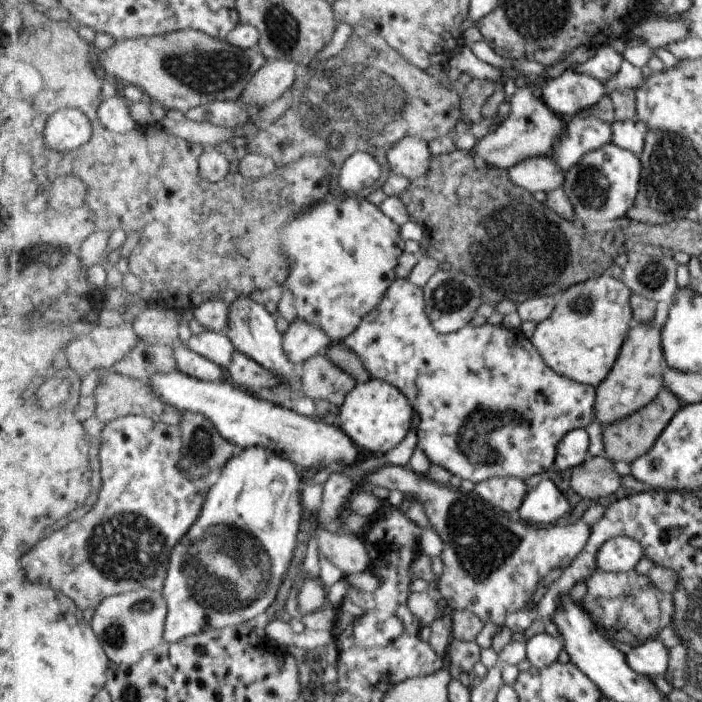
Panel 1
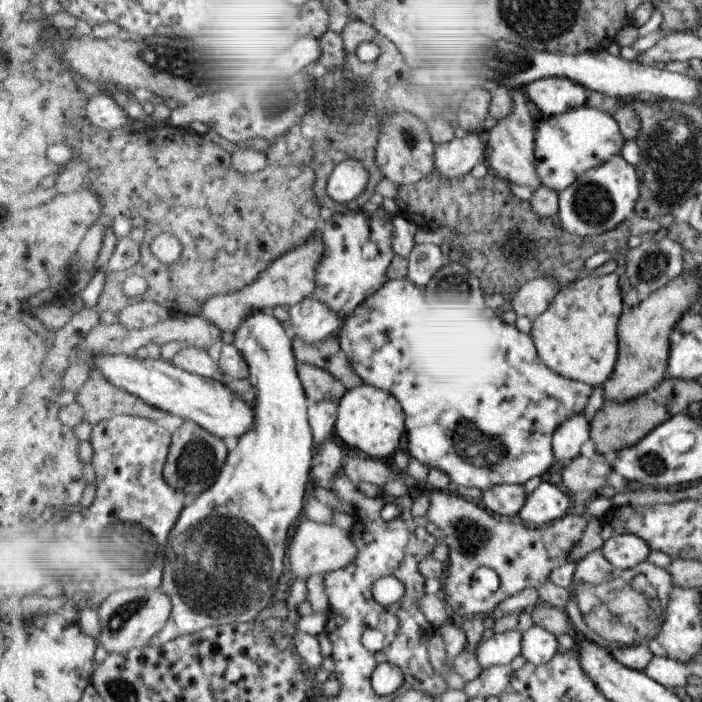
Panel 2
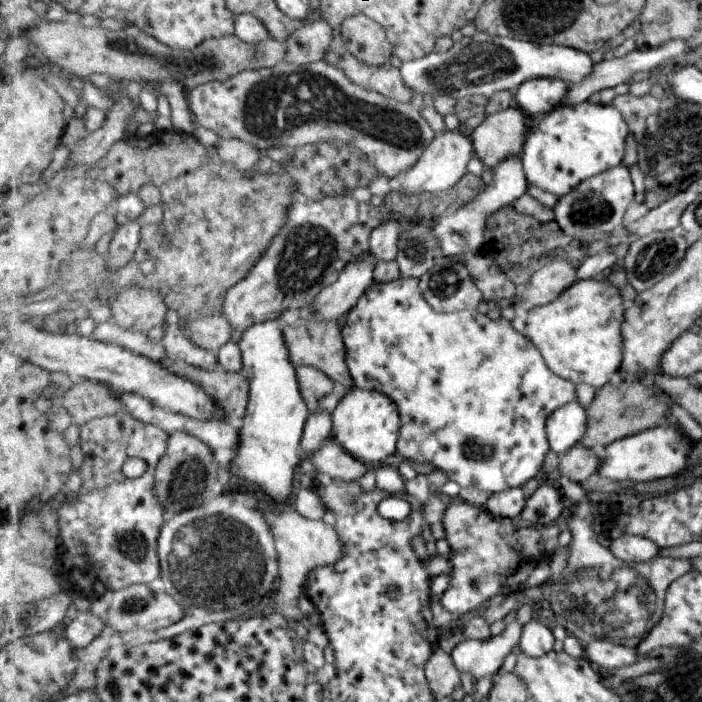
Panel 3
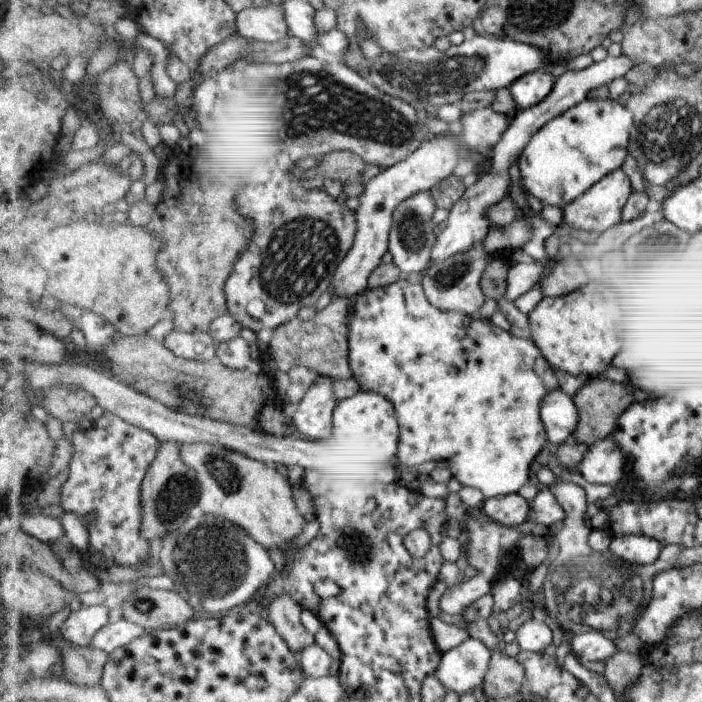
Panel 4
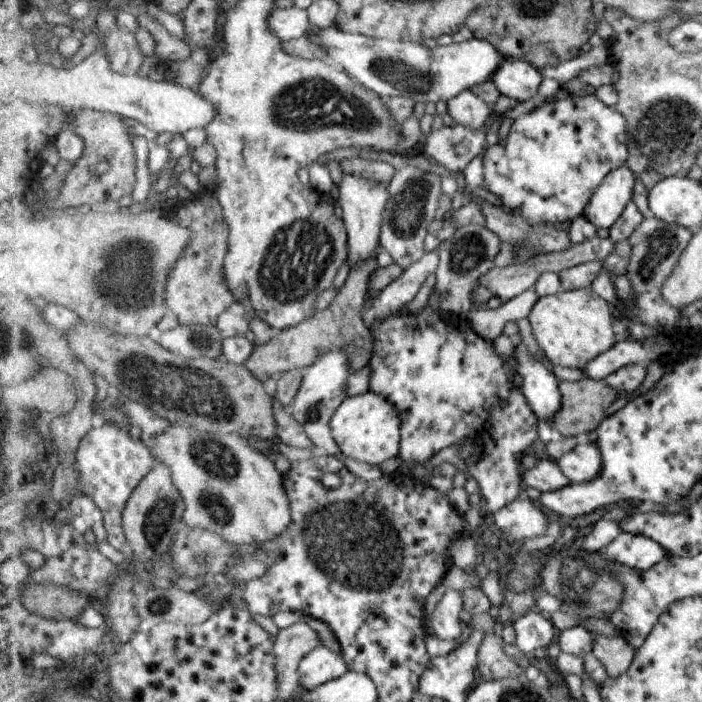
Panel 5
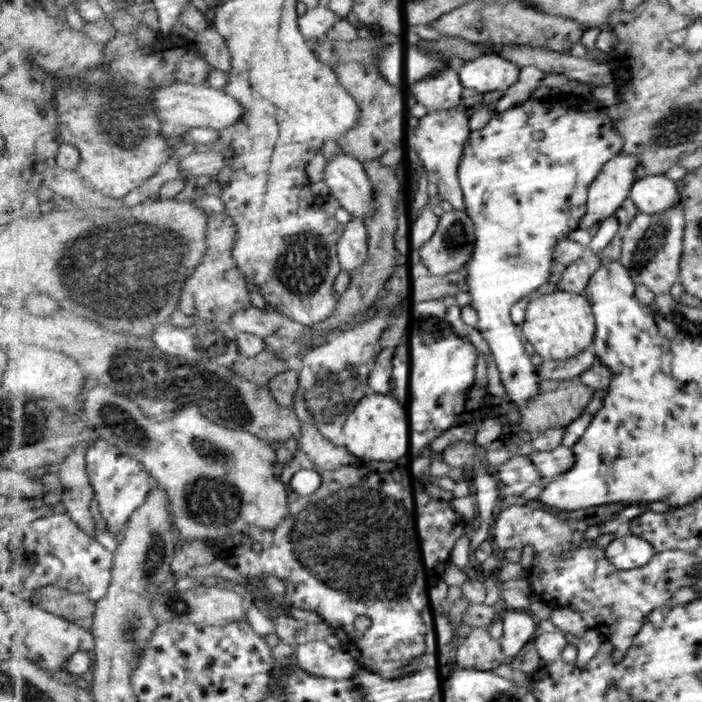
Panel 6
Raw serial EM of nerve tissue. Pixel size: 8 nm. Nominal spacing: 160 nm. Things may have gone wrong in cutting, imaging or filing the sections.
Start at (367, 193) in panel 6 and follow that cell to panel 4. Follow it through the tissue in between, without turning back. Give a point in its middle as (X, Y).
(439, 158)

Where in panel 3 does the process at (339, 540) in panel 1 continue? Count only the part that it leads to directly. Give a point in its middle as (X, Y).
(305, 545)

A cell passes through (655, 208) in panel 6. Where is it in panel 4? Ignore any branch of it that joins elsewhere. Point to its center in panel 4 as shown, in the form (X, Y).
(697, 206)

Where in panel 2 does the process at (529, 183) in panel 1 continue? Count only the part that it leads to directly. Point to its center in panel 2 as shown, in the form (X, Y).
(512, 145)

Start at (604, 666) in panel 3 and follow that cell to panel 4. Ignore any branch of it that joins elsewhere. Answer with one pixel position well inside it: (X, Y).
(596, 646)

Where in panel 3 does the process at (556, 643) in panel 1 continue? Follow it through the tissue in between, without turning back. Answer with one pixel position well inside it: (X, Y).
(538, 640)

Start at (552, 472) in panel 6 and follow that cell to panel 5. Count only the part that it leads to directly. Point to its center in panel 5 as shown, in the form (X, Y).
(584, 465)

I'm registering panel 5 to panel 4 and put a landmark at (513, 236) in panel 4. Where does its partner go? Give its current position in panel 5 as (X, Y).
(513, 236)

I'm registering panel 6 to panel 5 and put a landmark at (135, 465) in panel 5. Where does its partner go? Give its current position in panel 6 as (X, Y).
(140, 465)

